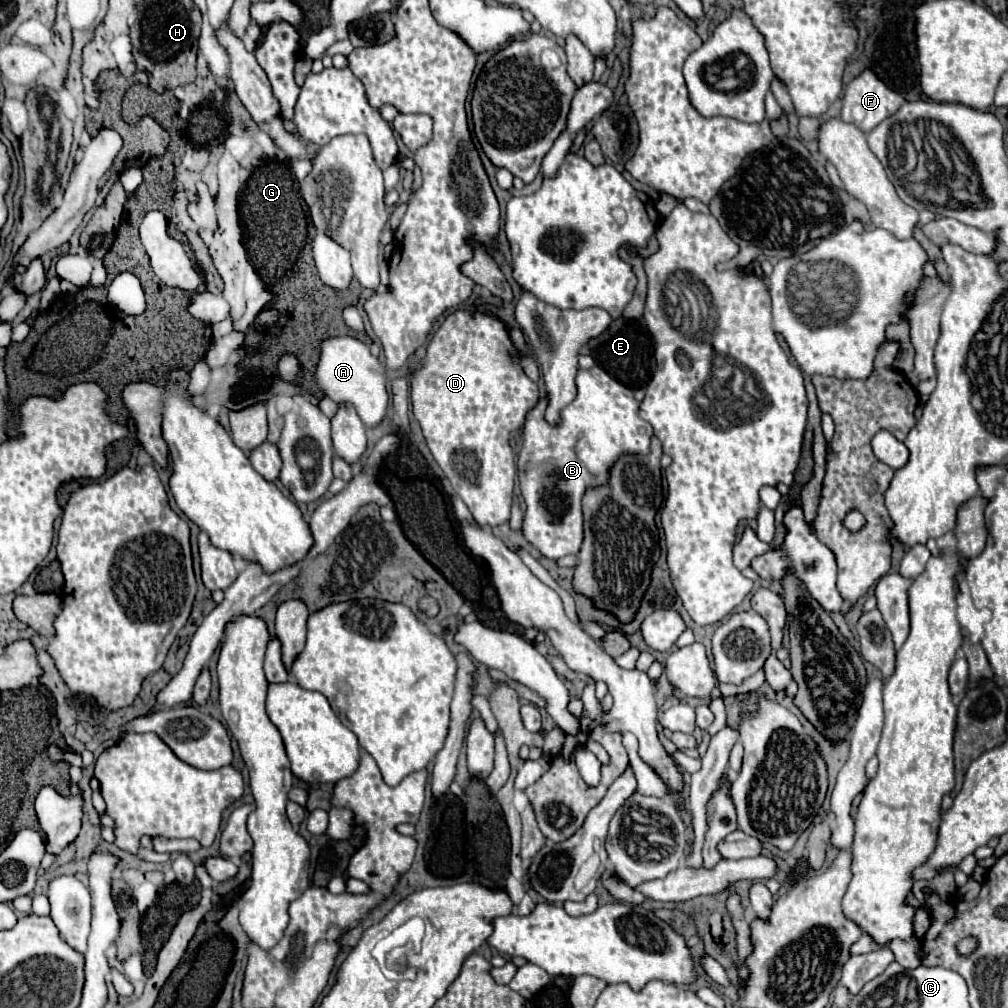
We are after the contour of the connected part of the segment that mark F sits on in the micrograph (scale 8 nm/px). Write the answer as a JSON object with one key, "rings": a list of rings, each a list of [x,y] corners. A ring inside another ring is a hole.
{"rings":[[[866,69],[846,85],[840,119],[870,133],[878,123],[894,115],[902,103],[906,103],[902,95],[888,89],[870,69]]]}

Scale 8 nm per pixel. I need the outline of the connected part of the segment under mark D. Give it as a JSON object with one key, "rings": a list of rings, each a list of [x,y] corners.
{"rings":[[[458,309],[448,315],[428,343],[422,367],[412,373],[412,407],[426,443],[436,463],[450,479],[454,493],[466,503],[480,525],[498,527],[510,519],[516,461],[508,439],[512,431],[522,427],[528,409],[534,407],[538,399],[540,389],[522,371],[520,355],[516,353],[506,327],[496,317],[484,315],[481,311],[471,314]]]}

